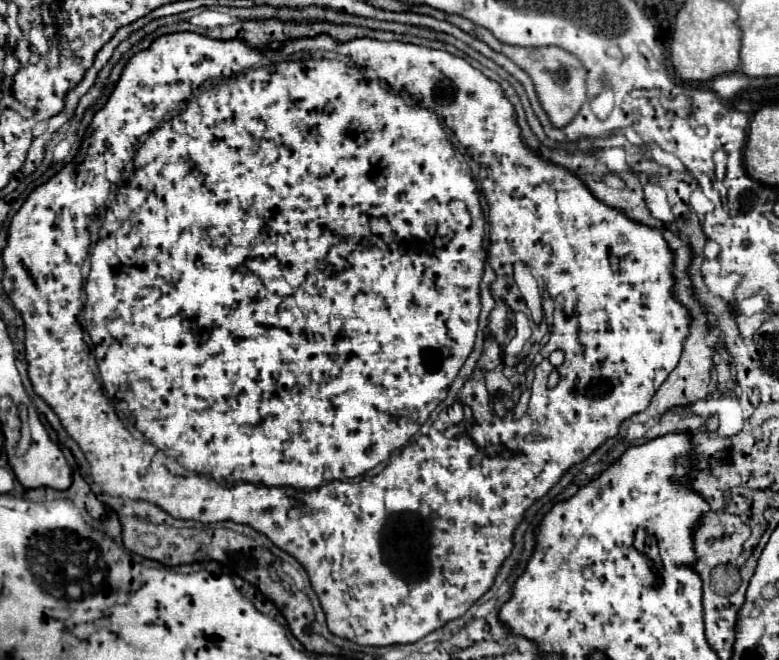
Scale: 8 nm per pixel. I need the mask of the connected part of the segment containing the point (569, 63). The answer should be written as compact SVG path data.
M480 33L480 39L484 39L494 51L500 51L500 53L508 55L520 69L524 69L532 77L538 99L540 99L540 105L548 113L552 125L564 127L576 117L582 103L586 101L586 71L584 71L582 61L576 55L572 55L572 53L560 49L560 47L514 47L514 45L504 45L494 37L482 37L482 33Z

